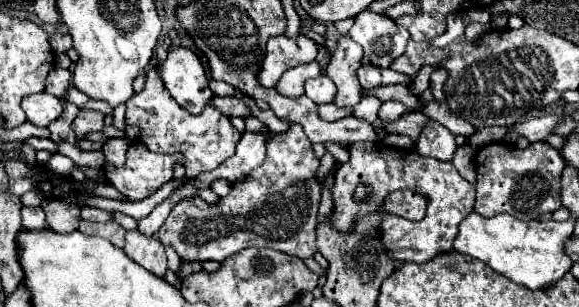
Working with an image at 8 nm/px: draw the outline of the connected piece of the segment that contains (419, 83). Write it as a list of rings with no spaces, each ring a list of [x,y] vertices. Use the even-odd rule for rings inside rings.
[[[426,65],[422,67],[417,75],[417,77],[410,84],[410,91],[416,95],[420,96],[428,87],[429,87],[429,79],[431,74],[437,70],[436,67]]]

